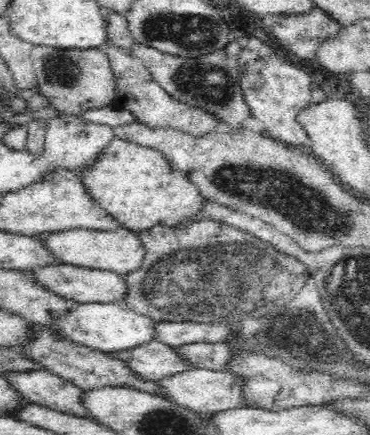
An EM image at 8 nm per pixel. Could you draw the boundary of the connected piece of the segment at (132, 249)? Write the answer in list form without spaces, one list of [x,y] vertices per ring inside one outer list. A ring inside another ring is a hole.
[[[123,226],[110,232],[75,229],[63,233],[45,233],[45,235],[39,235],[39,238],[43,240],[47,248],[51,248],[53,254],[57,254],[62,259],[64,264],[108,270],[125,277],[139,272],[139,269],[142,269],[146,263],[145,242],[141,240],[137,232]]]

